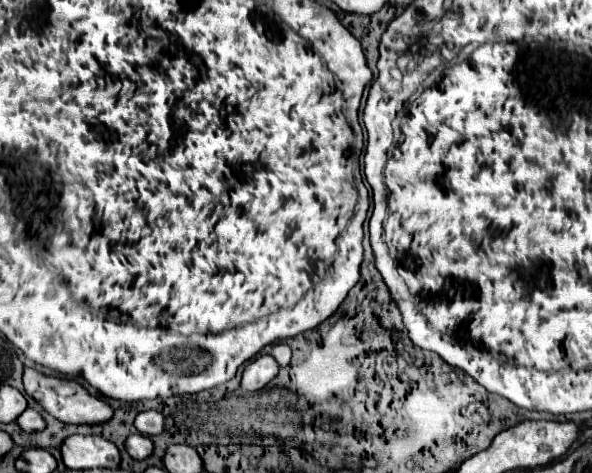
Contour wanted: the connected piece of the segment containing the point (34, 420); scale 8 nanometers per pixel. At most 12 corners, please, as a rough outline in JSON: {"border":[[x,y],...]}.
{"border":[[26,408],[16,424],[24,432],[38,432],[46,428],[44,418]]}

